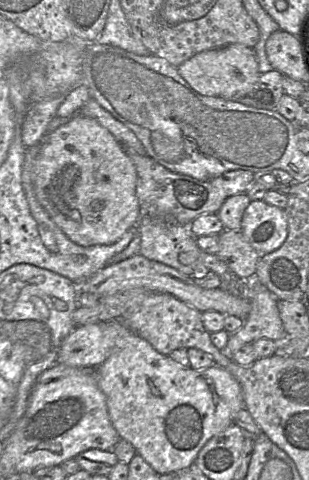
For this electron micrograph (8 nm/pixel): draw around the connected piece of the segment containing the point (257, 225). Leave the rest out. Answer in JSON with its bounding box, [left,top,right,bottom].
[241,200,288,254]

